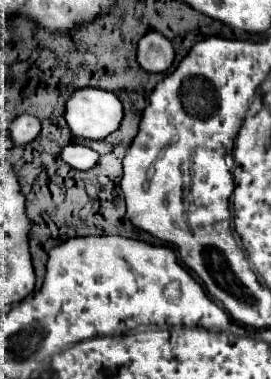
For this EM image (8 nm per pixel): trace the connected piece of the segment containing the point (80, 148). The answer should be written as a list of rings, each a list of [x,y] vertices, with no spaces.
[[[66,145],[62,149],[60,157],[68,165],[72,165],[74,169],[80,169],[80,171],[88,171],[88,169],[96,167],[96,163],[98,163],[96,151],[92,151],[90,147],[84,147],[84,145]]]

